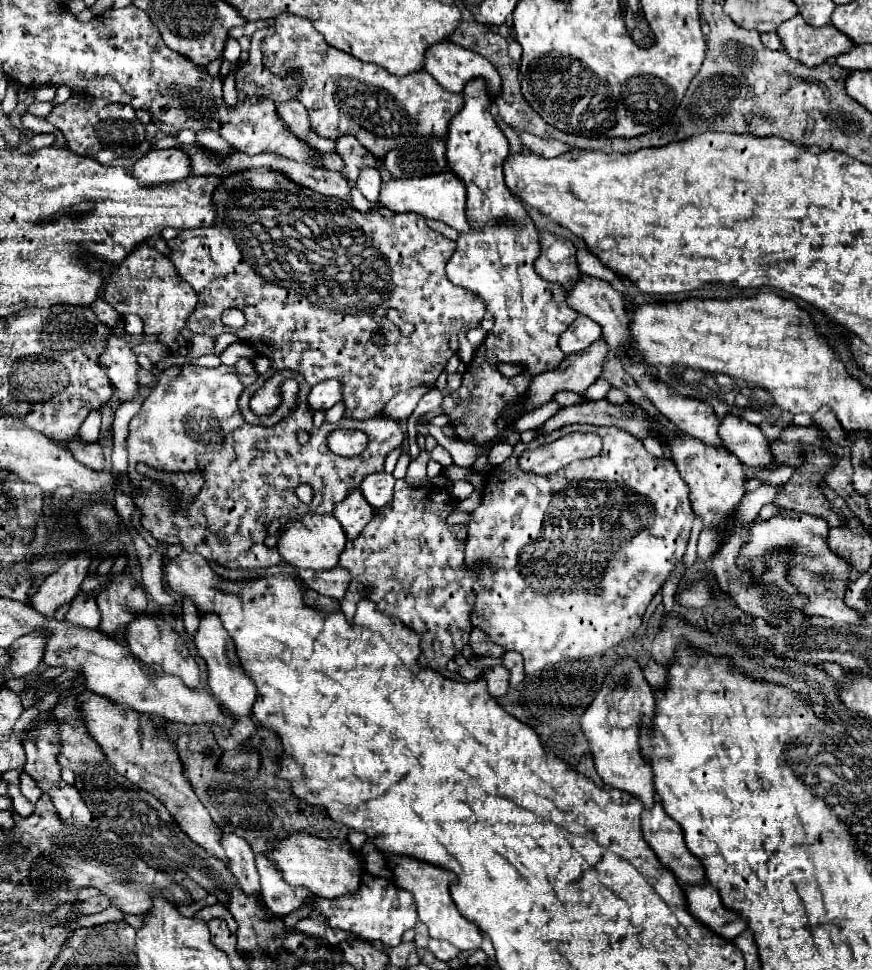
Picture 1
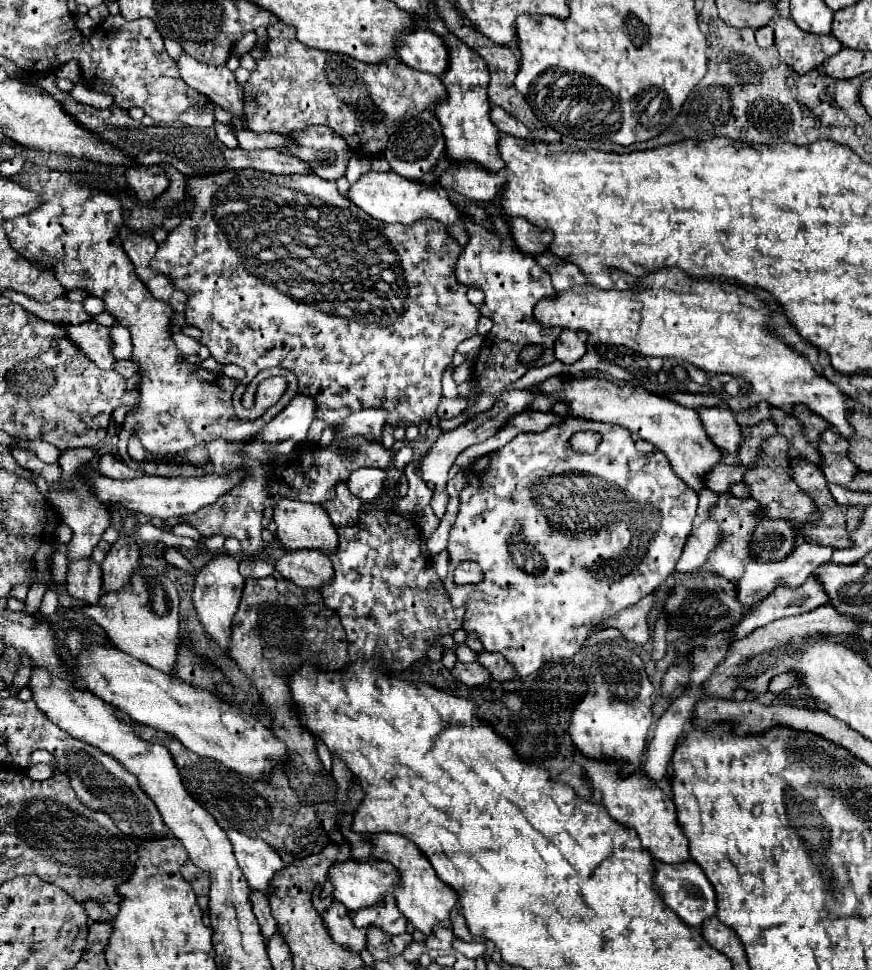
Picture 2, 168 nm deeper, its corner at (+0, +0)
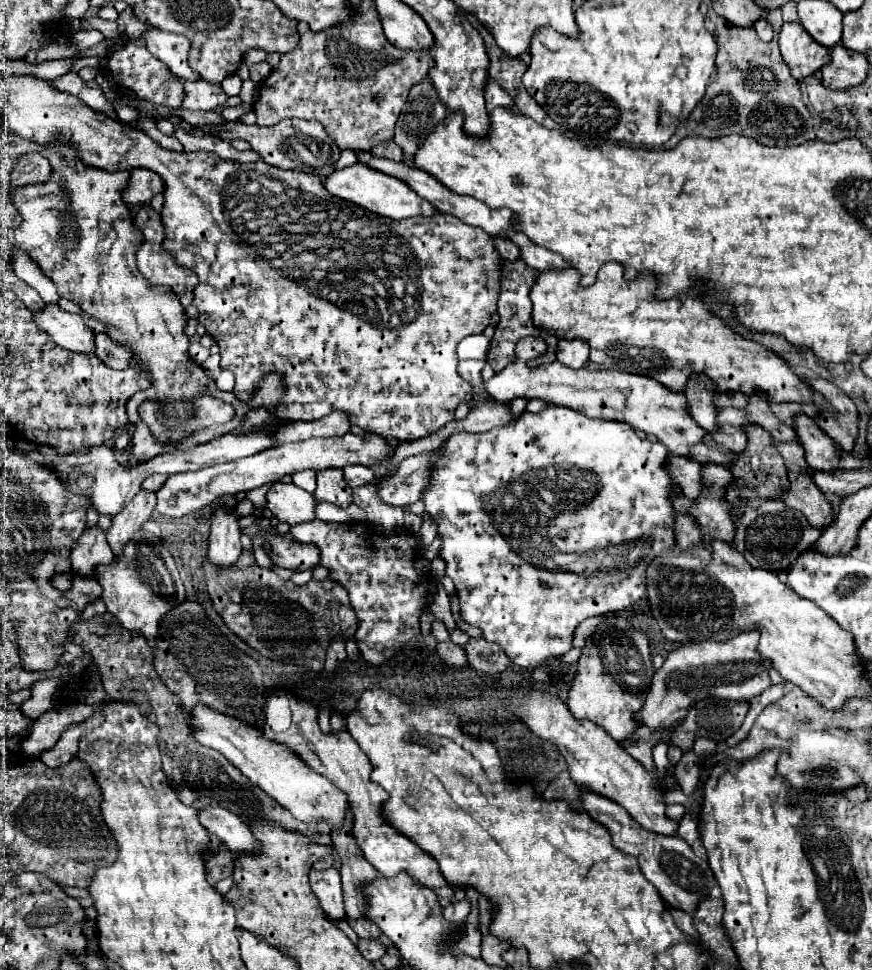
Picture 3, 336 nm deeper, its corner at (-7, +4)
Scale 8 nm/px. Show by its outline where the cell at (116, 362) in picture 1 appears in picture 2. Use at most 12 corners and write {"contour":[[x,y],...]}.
{"contour":[[65,327],[67,339],[99,369],[113,369],[109,329]]}

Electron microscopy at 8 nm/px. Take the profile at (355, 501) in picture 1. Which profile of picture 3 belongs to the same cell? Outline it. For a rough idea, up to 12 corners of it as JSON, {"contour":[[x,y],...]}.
{"contour":[[342,469],[320,471],[314,497],[342,509],[352,489]]}

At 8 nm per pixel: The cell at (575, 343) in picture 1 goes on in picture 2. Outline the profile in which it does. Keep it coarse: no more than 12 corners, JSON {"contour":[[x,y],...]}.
{"contour":[[561,331],[555,357],[563,365],[585,353],[585,333]]}

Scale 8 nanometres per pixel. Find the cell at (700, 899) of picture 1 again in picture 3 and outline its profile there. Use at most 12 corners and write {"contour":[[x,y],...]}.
{"contour":[[582,791],[614,847],[638,857],[670,907],[692,913],[714,873],[682,837],[646,833],[624,809]]}

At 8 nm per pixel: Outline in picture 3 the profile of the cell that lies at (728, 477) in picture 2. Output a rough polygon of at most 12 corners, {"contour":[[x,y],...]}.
{"contour":[[668,455],[668,473],[686,497],[704,487],[702,463]]}

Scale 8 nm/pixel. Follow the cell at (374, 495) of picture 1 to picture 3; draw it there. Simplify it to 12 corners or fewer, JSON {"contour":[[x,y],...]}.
{"contour":[[348,465],[346,483],[354,489],[374,481],[374,469]]}

